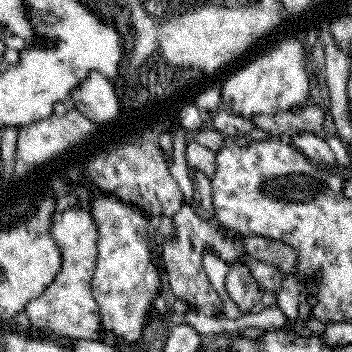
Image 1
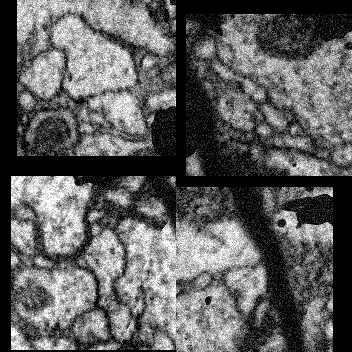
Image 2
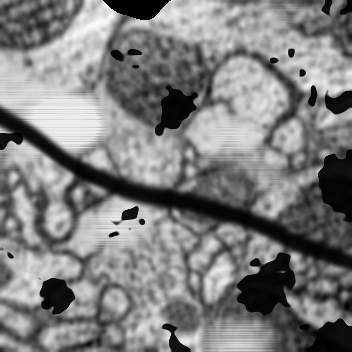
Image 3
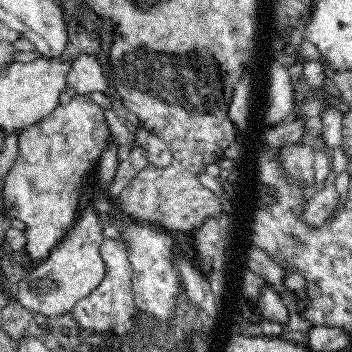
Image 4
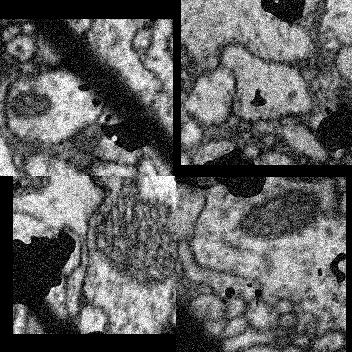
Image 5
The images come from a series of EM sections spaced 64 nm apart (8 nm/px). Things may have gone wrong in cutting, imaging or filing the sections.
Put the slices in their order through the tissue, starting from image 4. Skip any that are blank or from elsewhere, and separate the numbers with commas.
4, 1, 5, 2, 3

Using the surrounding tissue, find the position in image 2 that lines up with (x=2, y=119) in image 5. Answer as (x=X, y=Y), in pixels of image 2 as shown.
(x=16, y=312)

